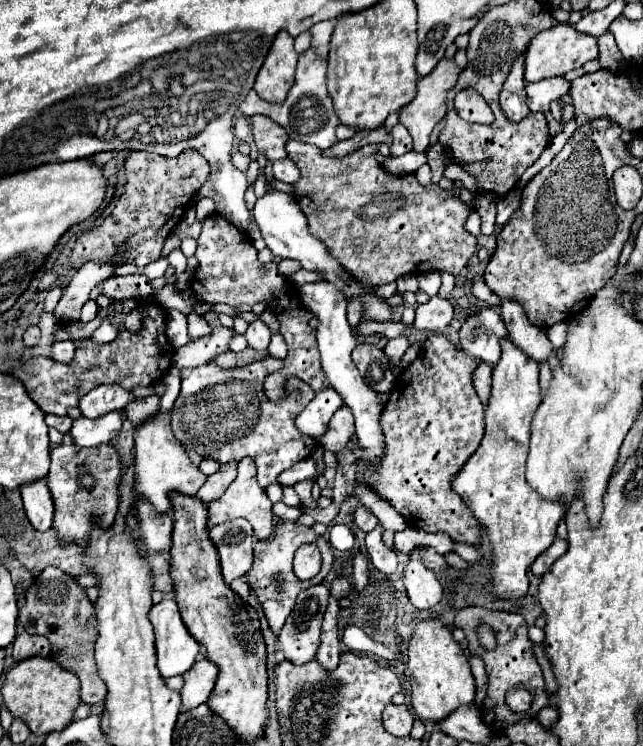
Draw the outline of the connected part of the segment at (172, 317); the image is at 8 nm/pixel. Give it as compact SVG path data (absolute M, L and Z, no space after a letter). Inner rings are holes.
M168 311L166 335L174 347L182 347L188 343L188 315L182 311Z

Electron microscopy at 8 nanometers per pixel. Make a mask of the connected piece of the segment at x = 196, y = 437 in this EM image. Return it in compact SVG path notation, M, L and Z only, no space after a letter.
M266 357L262 361L250 363L246 367L232 367L232 369L222 369L216 363L206 363L200 365L196 369L182 369L182 391L172 407L172 431L178 437L180 443L184 443L184 447L188 451L196 451L202 457L210 457L220 461L222 465L228 461L240 461L242 457L252 457L256 467L258 467L258 483L262 489L266 489L270 483L278 481L278 475L286 469L290 469L294 463L310 457L314 453L314 449L318 447L318 441L310 439L308 435L296 431L294 427L294 419L296 415L314 399L314 391L308 383L296 379L296 377L288 377L286 385L292 391L300 391L300 397L294 395L286 395L284 401L268 401L264 397L264 379L282 369L282 359L274 359L274 357Z

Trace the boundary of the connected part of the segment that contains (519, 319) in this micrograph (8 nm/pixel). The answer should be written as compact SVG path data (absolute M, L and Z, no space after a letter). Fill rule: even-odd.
M502 299L500 305L500 317L506 323L508 329L508 337L532 359L536 359L538 363L546 361L550 351L552 351L552 343L546 337L546 331L540 327L534 327L526 315L524 315L524 307L520 307L520 303L516 303L514 299Z

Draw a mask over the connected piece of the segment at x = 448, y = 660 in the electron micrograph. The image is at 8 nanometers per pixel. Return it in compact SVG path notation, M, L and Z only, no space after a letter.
M438 619L420 621L408 641L408 669L410 669L410 689L412 707L420 719L430 719L434 723L448 717L460 705L474 701L474 677L470 663L462 653L460 643L454 641L452 631Z

